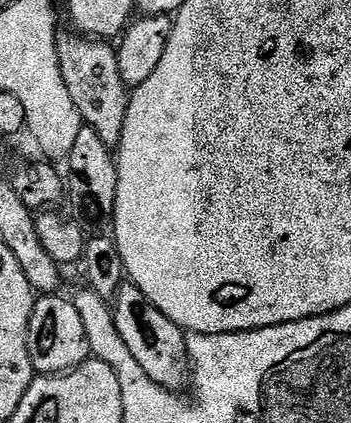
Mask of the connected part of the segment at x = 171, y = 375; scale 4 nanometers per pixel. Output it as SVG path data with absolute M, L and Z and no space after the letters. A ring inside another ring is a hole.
M129 281L123 283L118 296L112 301L112 310L116 333L120 333L124 345L128 345L128 353L136 357L136 365L140 365L140 369L144 369L144 373L156 381L156 385L171 393L185 392L185 387L187 390L192 383L187 332L177 327L164 313L160 313L160 309L156 309L156 305L144 297L142 290Z

